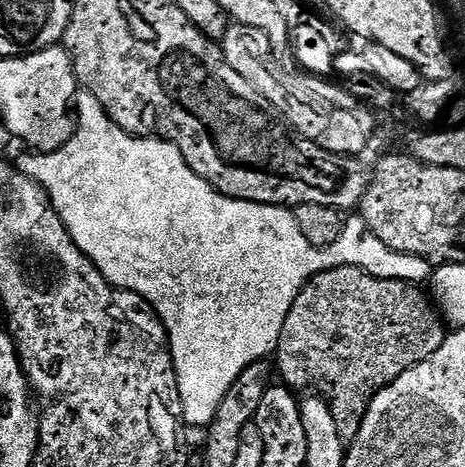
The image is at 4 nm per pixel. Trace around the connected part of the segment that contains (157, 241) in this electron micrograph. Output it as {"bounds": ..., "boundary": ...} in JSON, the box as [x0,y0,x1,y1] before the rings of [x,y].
{"bounds":[17,90,432,429],"boundary":[[[80,90],[76,94],[73,104],[74,114],[77,116],[77,126],[72,130],[71,139],[63,147],[58,147],[56,151],[46,153],[26,153],[17,160],[17,166],[21,173],[28,175],[30,179],[35,179],[47,191],[51,199],[51,208],[61,217],[69,237],[97,265],[97,269],[103,274],[109,282],[121,291],[132,291],[140,295],[143,300],[154,309],[155,314],[163,323],[163,328],[167,330],[167,340],[171,342],[171,359],[175,363],[175,376],[179,386],[179,396],[183,402],[183,422],[188,428],[200,427],[206,429],[211,426],[213,417],[217,417],[217,409],[221,409],[221,401],[225,401],[225,393],[229,393],[229,385],[245,373],[249,365],[266,360],[279,346],[281,329],[285,325],[285,317],[289,317],[289,309],[293,301],[303,291],[306,285],[314,275],[319,275],[323,271],[328,271],[334,267],[361,267],[371,275],[376,275],[382,279],[400,279],[406,283],[423,285],[428,282],[432,274],[432,264],[427,263],[421,257],[416,255],[403,255],[400,251],[391,251],[385,241],[381,241],[365,225],[362,217],[348,218],[346,220],[341,237],[328,247],[314,247],[305,241],[301,234],[301,229],[297,229],[297,221],[294,214],[288,208],[274,207],[264,203],[250,203],[244,199],[230,199],[228,195],[223,195],[217,189],[213,189],[181,157],[181,153],[171,143],[163,139],[154,137],[136,137],[125,133],[116,123],[111,120],[109,113],[93,97],[93,93]]]}

